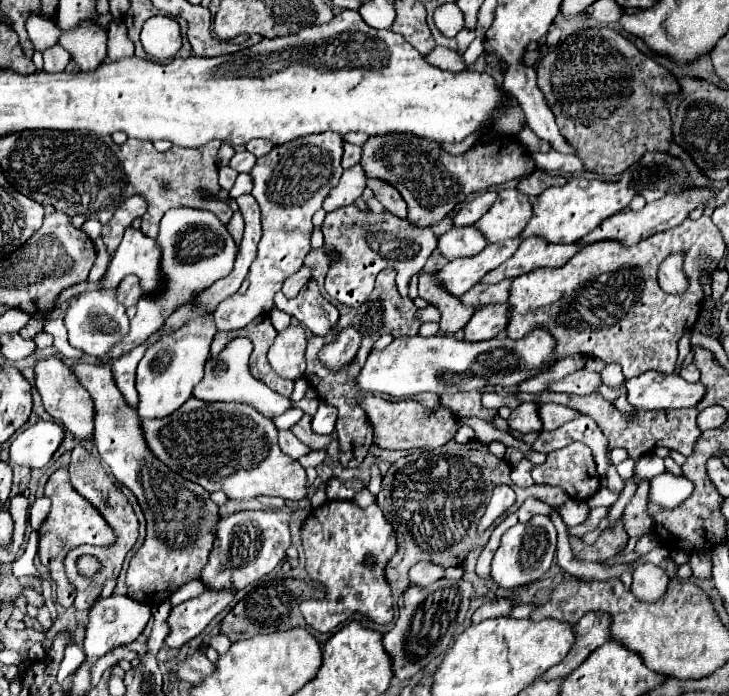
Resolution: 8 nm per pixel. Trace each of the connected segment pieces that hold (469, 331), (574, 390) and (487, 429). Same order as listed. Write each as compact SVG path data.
M495 304L495 306L483 306L477 310L471 320L465 324L465 340L469 342L481 342L497 338L505 332L509 320L509 308L507 304Z
M577 370L573 374L567 374L565 378L551 382L547 392L563 392L563 394L577 394L577 396L587 396L597 392L597 388L603 384L601 374L589 372L589 370Z
M467 418L467 424L471 424L475 428L475 434L477 434L477 440L481 442L493 442L493 440L501 440L505 442L507 446L521 446L523 452L527 452L529 444L525 444L523 440L515 440L511 438L507 432L501 432L497 428L493 428L491 424L485 424L483 420L477 420L477 418Z

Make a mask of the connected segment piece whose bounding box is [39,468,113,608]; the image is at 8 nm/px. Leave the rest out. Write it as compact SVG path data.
M59 468L51 474L51 478L45 484L43 496L51 500L51 512L39 530L39 558L41 558L41 564L51 572L51 580L57 584L57 602L63 608L69 608L73 606L73 584L65 576L65 566L63 566L67 552L81 544L111 546L113 530L109 530L109 524L101 518L99 510L73 490L67 468Z

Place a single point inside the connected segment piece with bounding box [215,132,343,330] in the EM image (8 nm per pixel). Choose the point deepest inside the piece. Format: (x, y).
(290, 182)

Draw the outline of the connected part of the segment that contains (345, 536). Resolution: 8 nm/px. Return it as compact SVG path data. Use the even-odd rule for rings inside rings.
M325 502L313 508L301 524L301 542L307 558L307 574L327 588L325 600L313 602L309 612L303 610L307 626L325 634L357 612L377 624L389 624L393 620L391 590L383 572L385 564L397 552L397 540L377 504L357 508L353 502Z

